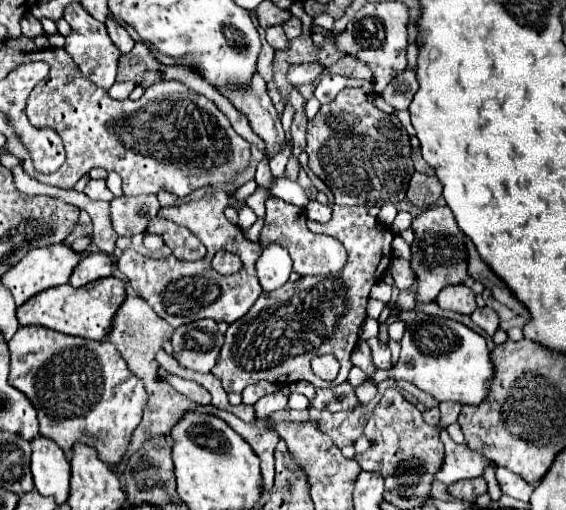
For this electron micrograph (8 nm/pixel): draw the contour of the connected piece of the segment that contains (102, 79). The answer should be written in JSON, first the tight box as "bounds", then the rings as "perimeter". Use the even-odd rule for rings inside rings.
{"bounds":[66,18,120,90],"perimeter":[[[78,18],[72,24],[72,32],[66,36],[66,42],[84,42],[84,64],[80,72],[96,86],[108,90],[116,80],[120,52],[112,44],[106,26],[100,20],[88,22]]]}

